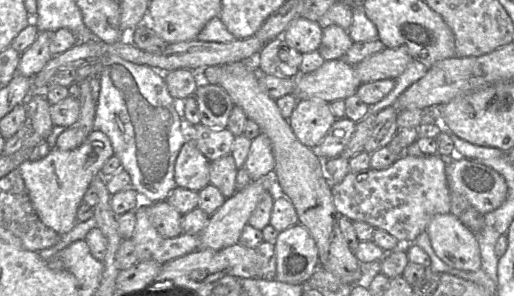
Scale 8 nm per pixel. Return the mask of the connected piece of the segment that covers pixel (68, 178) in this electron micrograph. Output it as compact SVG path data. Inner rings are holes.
M100 130L91 131L77 148L62 151L52 148L47 156L37 161L26 160L20 164L19 171L31 204L44 225L58 235L72 230L77 223L76 213L91 181L105 162L114 155L110 139Z

